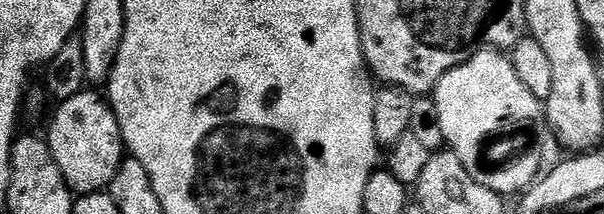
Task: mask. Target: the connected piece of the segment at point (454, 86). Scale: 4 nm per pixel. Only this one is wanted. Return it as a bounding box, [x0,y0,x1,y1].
[435,49,546,197]

